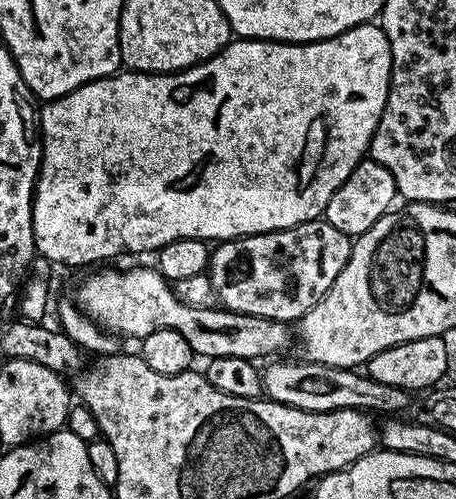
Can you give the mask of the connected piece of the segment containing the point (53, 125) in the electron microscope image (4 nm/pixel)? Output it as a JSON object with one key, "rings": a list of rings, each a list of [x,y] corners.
{"rings":[[[365,24],[355,26],[346,32],[342,32],[333,38],[324,38],[320,42],[306,42],[303,44],[289,44],[287,42],[270,42],[245,38],[233,40],[226,48],[222,48],[213,58],[207,58],[192,66],[188,70],[179,70],[177,74],[138,74],[135,72],[117,72],[109,78],[99,78],[93,82],[87,82],[79,86],[74,92],[70,92],[61,98],[53,98],[45,101],[44,106],[38,110],[38,134],[44,137],[42,142],[42,165],[40,173],[36,176],[36,193],[32,195],[32,227],[36,237],[36,254],[39,257],[49,258],[52,262],[61,262],[64,266],[88,266],[91,262],[100,262],[103,258],[116,258],[119,254],[144,254],[147,250],[159,252],[163,246],[170,244],[179,238],[202,238],[205,240],[235,240],[244,238],[248,234],[269,234],[271,230],[285,230],[291,226],[297,226],[303,222],[317,221],[323,215],[326,204],[330,204],[330,196],[342,188],[342,180],[354,172],[354,168],[360,162],[365,161],[372,145],[372,137],[380,123],[382,112],[386,108],[388,99],[388,86],[392,82],[392,53],[390,52],[390,40],[384,34],[379,24]]]}

